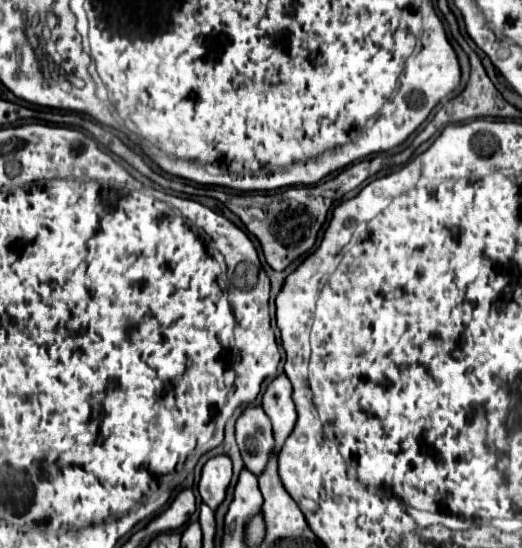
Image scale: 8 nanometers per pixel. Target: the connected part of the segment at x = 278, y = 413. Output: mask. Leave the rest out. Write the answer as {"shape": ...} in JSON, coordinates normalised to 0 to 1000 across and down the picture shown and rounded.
{"shape":[[[533,684],[502,724],[502,746],[521,768],[525,801],[533,819],[544,812],[567,776],[567,739],[559,732],[559,703],[548,684]]]}

